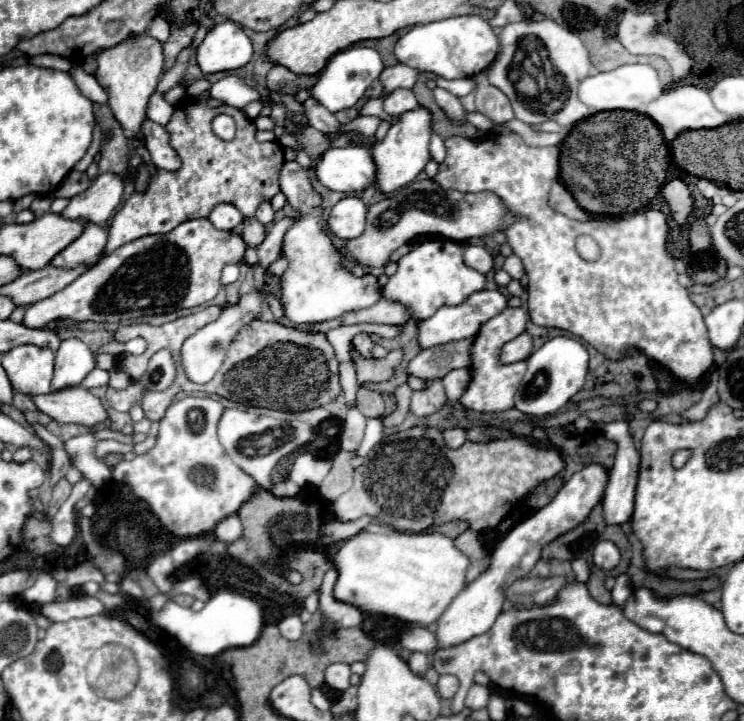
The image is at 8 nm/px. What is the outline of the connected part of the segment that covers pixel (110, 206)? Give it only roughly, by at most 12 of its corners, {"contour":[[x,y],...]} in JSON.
{"contour":[[98,175],[84,193],[70,199],[62,215],[108,229],[108,217],[120,205],[126,177]]}

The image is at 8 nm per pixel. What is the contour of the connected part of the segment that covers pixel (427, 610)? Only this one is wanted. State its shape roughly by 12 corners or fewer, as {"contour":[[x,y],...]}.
{"contour":[[364,529],[334,597],[432,625],[468,559],[440,533]]}

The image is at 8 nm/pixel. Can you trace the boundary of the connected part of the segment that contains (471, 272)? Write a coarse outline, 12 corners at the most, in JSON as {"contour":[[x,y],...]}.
{"contour":[[424,241],[382,295],[412,319],[462,305],[486,285],[456,241]]}

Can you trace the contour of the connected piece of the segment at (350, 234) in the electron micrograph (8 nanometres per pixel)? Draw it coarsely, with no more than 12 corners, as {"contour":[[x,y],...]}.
{"contour":[[358,197],[340,199],[328,227],[340,239],[364,231],[366,205]]}

